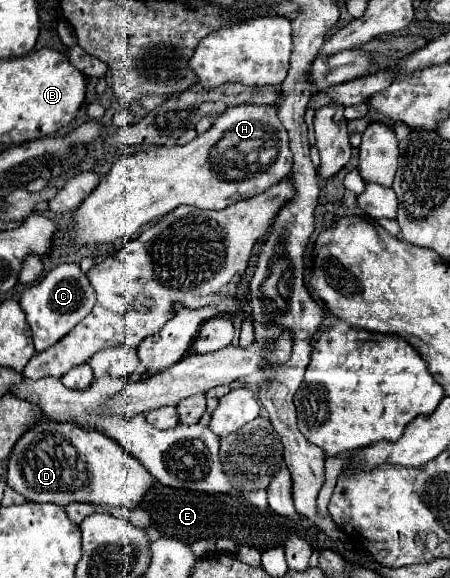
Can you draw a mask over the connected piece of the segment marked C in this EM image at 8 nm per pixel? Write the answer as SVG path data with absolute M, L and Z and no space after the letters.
M66 263L52 269L40 283L28 287L22 293L20 305L26 313L26 321L30 325L36 351L46 351L54 343L58 343L64 335L68 335L74 325L78 325L94 307L96 293L88 281L88 277L80 271L78 265Z

